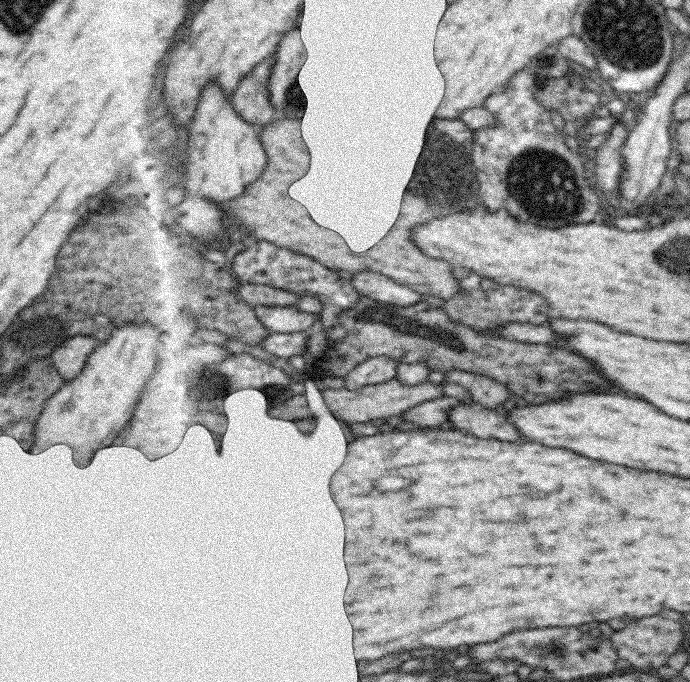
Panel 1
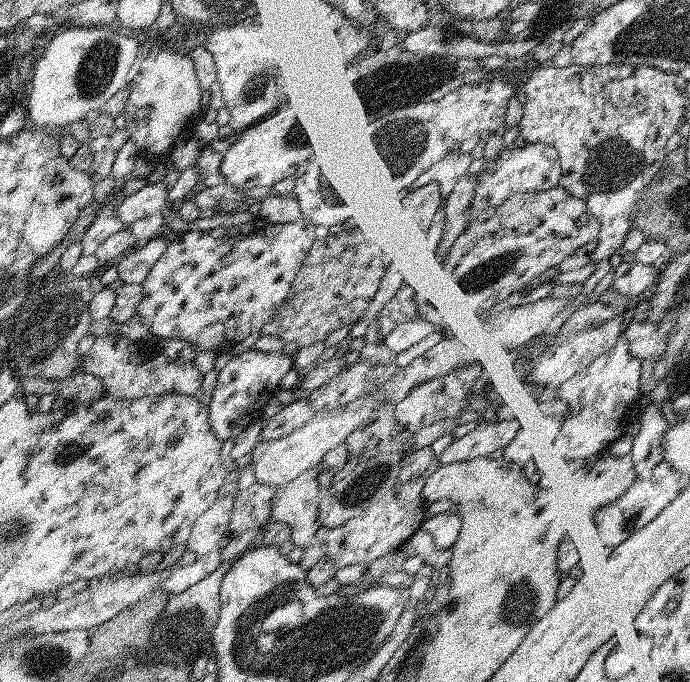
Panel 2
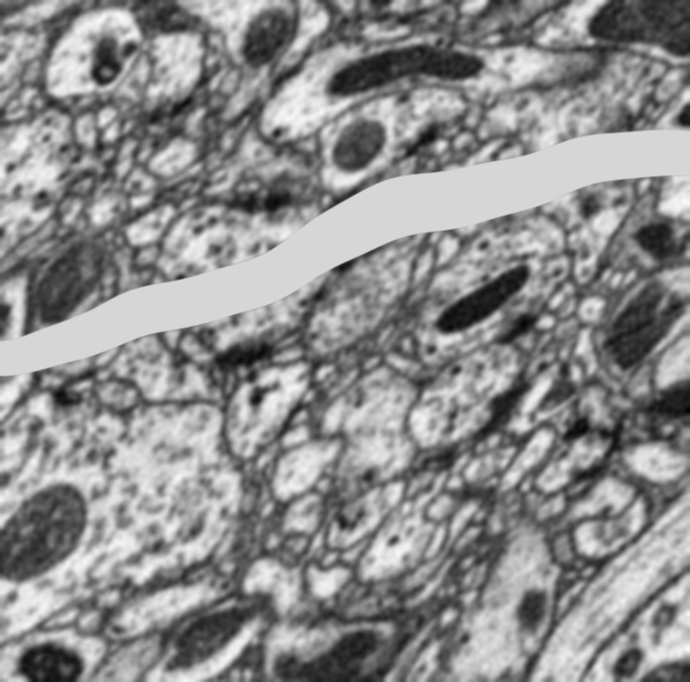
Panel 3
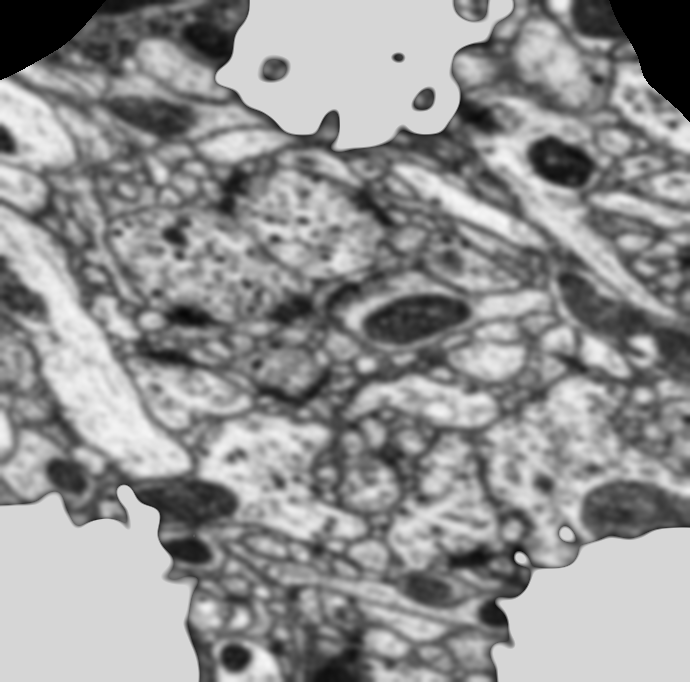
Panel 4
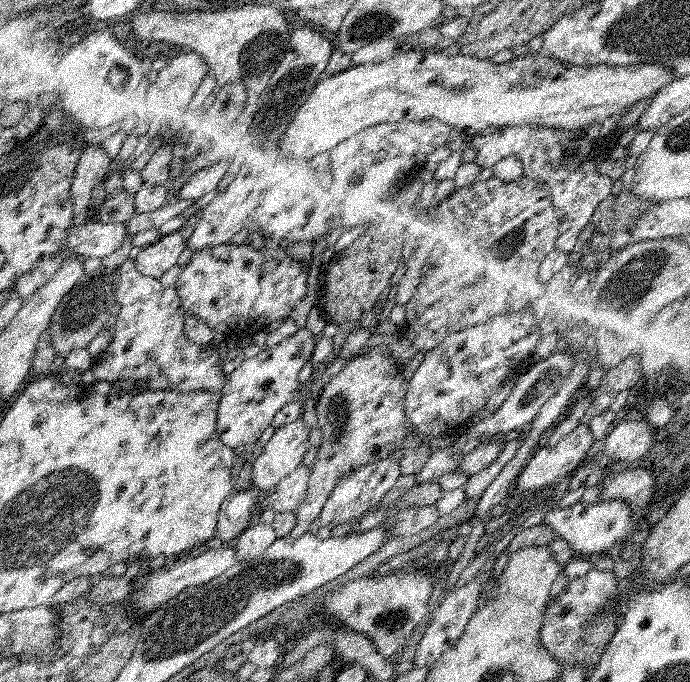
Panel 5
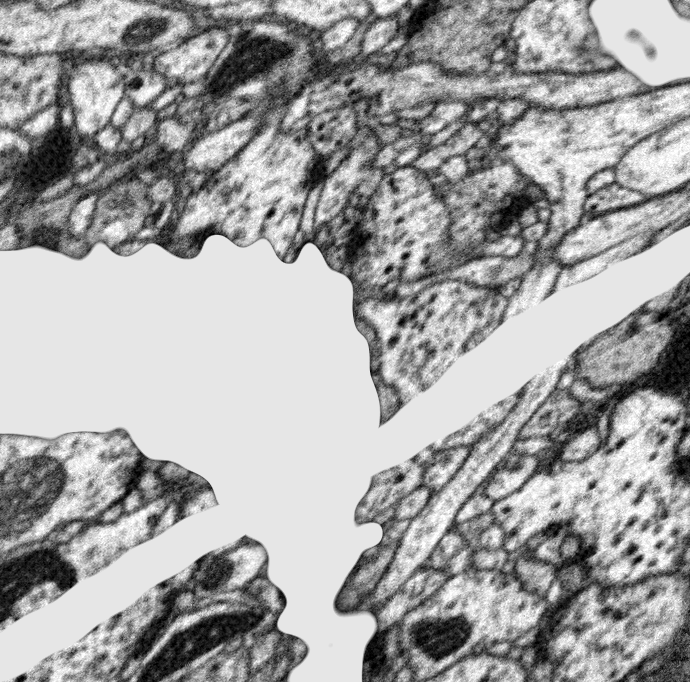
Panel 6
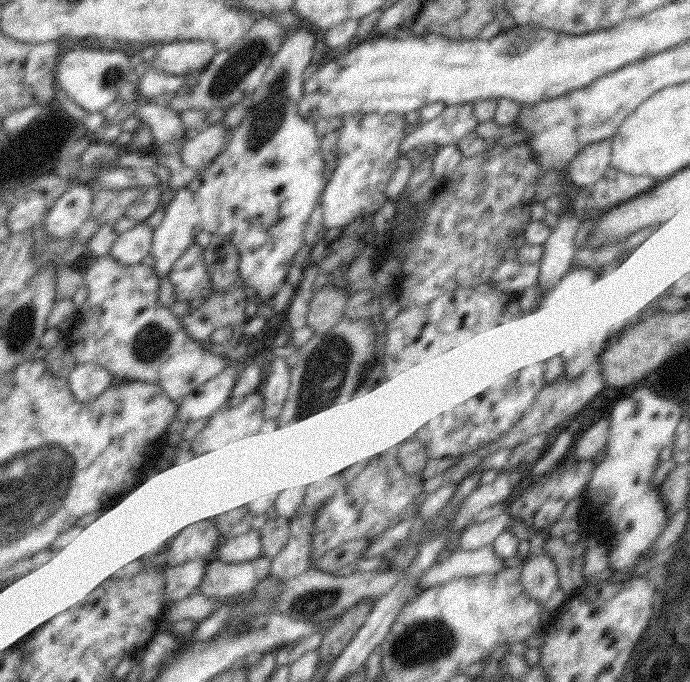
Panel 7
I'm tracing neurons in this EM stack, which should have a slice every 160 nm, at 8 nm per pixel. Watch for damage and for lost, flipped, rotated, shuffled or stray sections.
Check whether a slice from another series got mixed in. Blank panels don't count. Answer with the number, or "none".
1

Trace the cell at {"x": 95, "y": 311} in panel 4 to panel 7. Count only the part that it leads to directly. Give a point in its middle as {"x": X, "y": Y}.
{"x": 456, "y": 122}

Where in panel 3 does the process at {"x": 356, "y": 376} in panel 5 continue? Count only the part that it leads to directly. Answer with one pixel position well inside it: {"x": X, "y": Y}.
{"x": 371, "y": 416}

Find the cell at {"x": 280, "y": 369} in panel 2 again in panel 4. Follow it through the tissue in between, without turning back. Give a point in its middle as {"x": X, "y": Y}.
{"x": 458, "y": 405}

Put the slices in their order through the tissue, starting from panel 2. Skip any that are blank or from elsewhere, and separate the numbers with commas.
2, 3, 5, 4, 7, 6

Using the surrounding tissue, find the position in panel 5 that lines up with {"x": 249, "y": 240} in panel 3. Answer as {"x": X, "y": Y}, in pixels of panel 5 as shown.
{"x": 262, "y": 266}

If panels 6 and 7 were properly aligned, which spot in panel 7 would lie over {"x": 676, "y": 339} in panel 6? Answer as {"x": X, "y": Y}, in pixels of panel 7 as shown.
{"x": 672, "y": 333}

